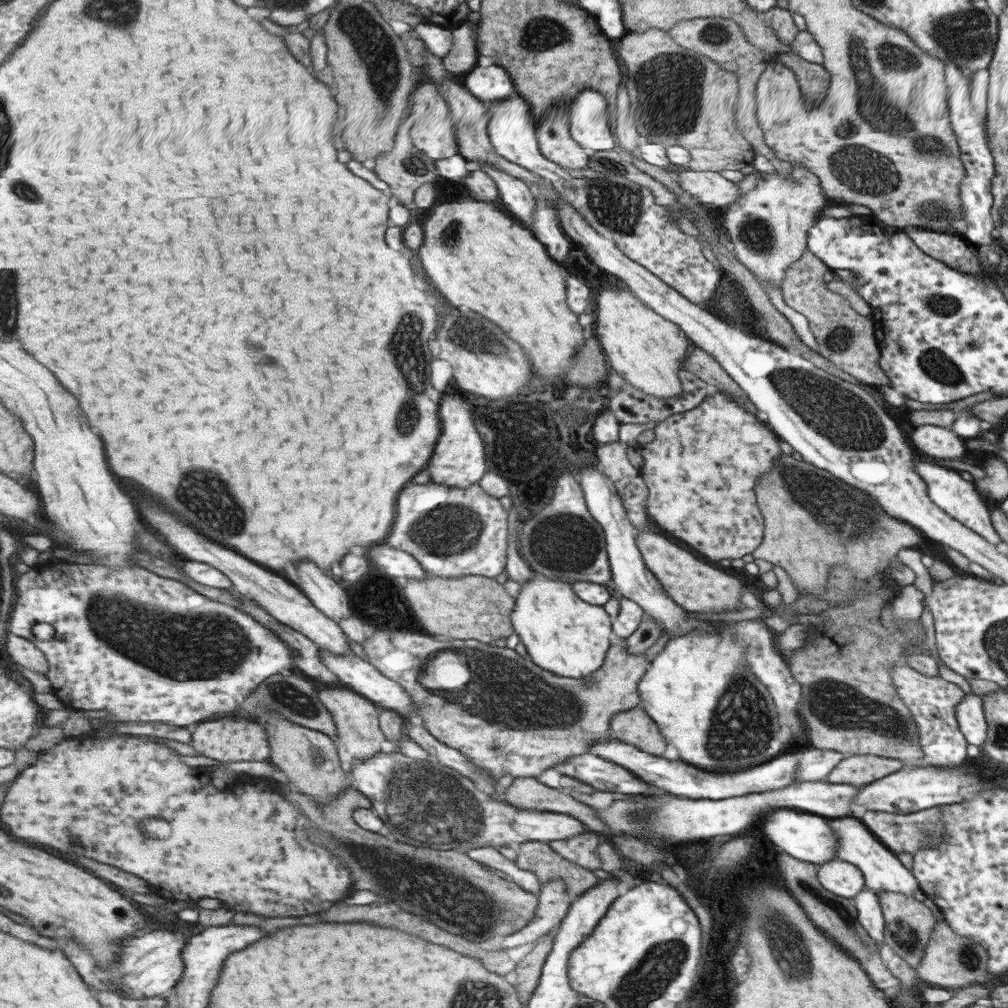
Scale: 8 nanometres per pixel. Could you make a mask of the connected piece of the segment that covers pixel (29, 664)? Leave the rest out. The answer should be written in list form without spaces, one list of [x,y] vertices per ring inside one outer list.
[[[11,633],[6,646],[7,654],[14,659],[15,663],[43,675],[49,672],[49,660],[45,653],[30,640]]]

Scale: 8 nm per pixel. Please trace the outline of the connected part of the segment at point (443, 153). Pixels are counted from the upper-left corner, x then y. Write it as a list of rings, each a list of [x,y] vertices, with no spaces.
[[[431,82],[419,85],[411,94],[411,114],[409,114],[411,140],[414,141],[415,147],[423,149],[423,154],[431,160],[447,159],[457,154],[454,120],[449,118],[449,113],[446,100],[439,95],[438,88],[431,86]]]

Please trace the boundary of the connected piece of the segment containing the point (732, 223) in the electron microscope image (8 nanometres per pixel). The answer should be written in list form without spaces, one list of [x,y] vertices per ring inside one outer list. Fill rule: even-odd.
[[[791,165],[787,174],[759,171],[755,188],[741,193],[737,201],[723,210],[719,228],[727,232],[733,256],[739,263],[753,276],[780,290],[786,269],[807,250],[807,229],[815,222],[819,210],[828,204],[818,178],[803,165]]]

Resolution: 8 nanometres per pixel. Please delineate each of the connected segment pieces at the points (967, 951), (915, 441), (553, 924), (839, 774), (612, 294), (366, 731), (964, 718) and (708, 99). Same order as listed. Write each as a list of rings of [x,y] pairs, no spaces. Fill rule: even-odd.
[[[943,918],[935,922],[930,932],[923,956],[919,960],[915,971],[917,978],[928,982],[932,986],[941,986],[943,989],[967,987],[975,980],[981,980],[987,969],[987,950],[973,942],[971,938],[957,936]]]
[[[919,426],[911,432],[911,446],[915,452],[935,460],[959,459],[965,452],[964,442],[957,440],[958,436],[951,434],[947,428],[939,426]]]
[[[551,880],[540,885],[537,908],[539,916],[535,916],[535,920],[531,919],[531,924],[527,923],[525,930],[517,932],[521,936],[515,938],[515,944],[536,942],[552,929],[556,929],[565,916],[570,899],[565,893],[563,880]]]
[[[849,756],[841,760],[827,776],[829,784],[863,786],[881,776],[891,775],[903,768],[902,762],[881,756]]]
[[[601,280],[601,292],[597,294],[595,307],[595,335],[603,349],[609,371],[619,374],[627,385],[633,386],[653,398],[671,398],[682,392],[681,380],[675,374],[683,362],[683,340],[687,352],[687,338],[666,317],[661,318],[653,309],[643,305],[626,288],[615,287],[608,280]]]
[[[327,685],[325,689],[319,690],[316,695],[329,709],[335,724],[337,724],[337,734],[342,741],[342,744],[336,746],[341,770],[345,770],[345,773],[352,773],[353,766],[370,760],[383,749],[385,737],[382,735],[381,726],[378,724],[378,708],[374,703],[363,698],[349,687]]]
[[[970,692],[957,705],[959,728],[966,736],[967,745],[981,749],[986,738],[986,722],[982,711],[982,700]]]
[[[648,28],[645,32],[626,32],[619,38],[619,60],[625,66],[625,90],[636,114],[634,124],[641,138],[656,134],[667,144],[676,144],[688,150],[690,158],[687,167],[693,171],[739,170],[753,161],[750,144],[737,125],[737,95],[739,82],[731,72],[723,71],[713,60],[697,55],[679,46],[668,31]]]

